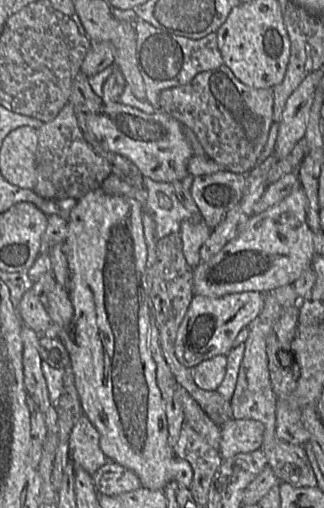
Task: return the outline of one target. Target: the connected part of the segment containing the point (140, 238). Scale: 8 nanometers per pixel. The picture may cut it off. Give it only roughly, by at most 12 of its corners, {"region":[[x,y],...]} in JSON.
{"region":[[101,188],[67,221],[58,338],[108,459],[190,488],[149,347],[148,249]]}

